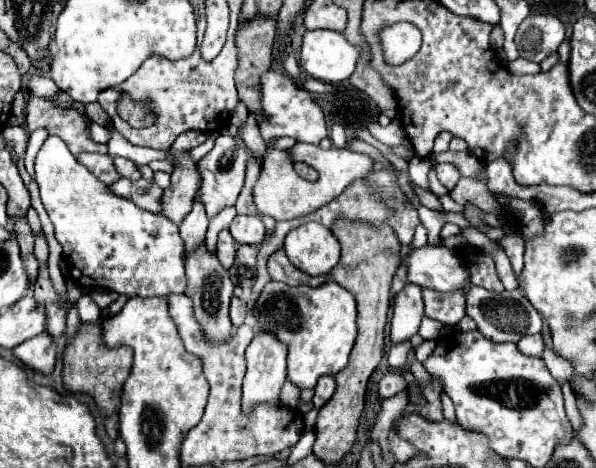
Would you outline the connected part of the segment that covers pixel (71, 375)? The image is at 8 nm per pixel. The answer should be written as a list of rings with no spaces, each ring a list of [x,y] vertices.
[[[82,323],[78,335],[64,349],[62,381],[64,381],[64,387],[72,393],[88,393],[94,399],[96,407],[106,417],[110,417],[120,411],[120,405],[122,405],[120,395],[122,395],[124,381],[130,375],[130,365],[132,365],[132,349],[104,347],[100,339],[100,323],[90,323],[90,325]]]

